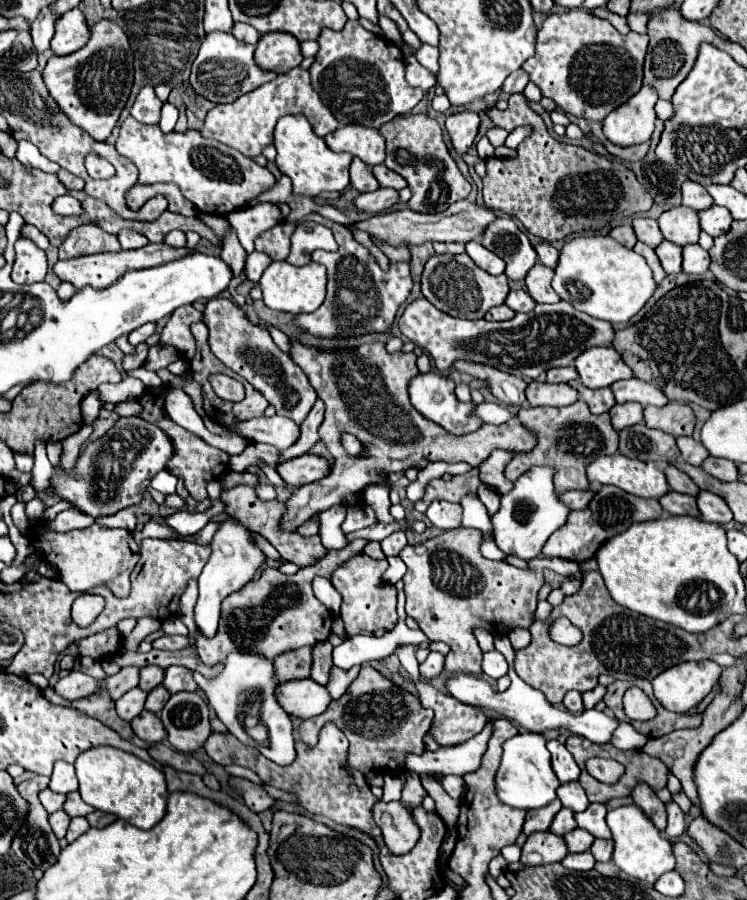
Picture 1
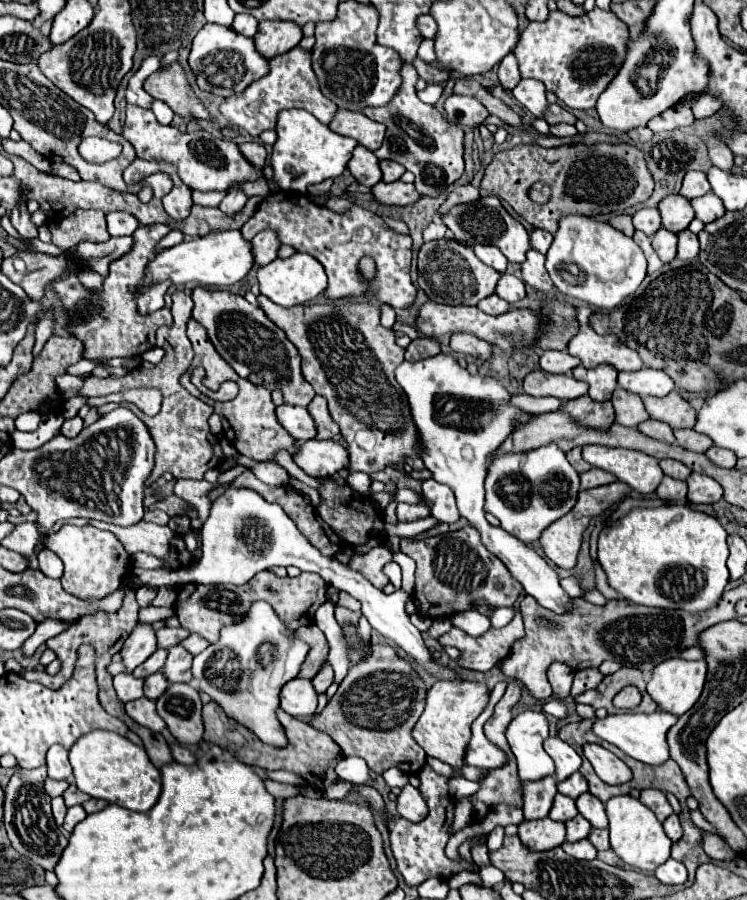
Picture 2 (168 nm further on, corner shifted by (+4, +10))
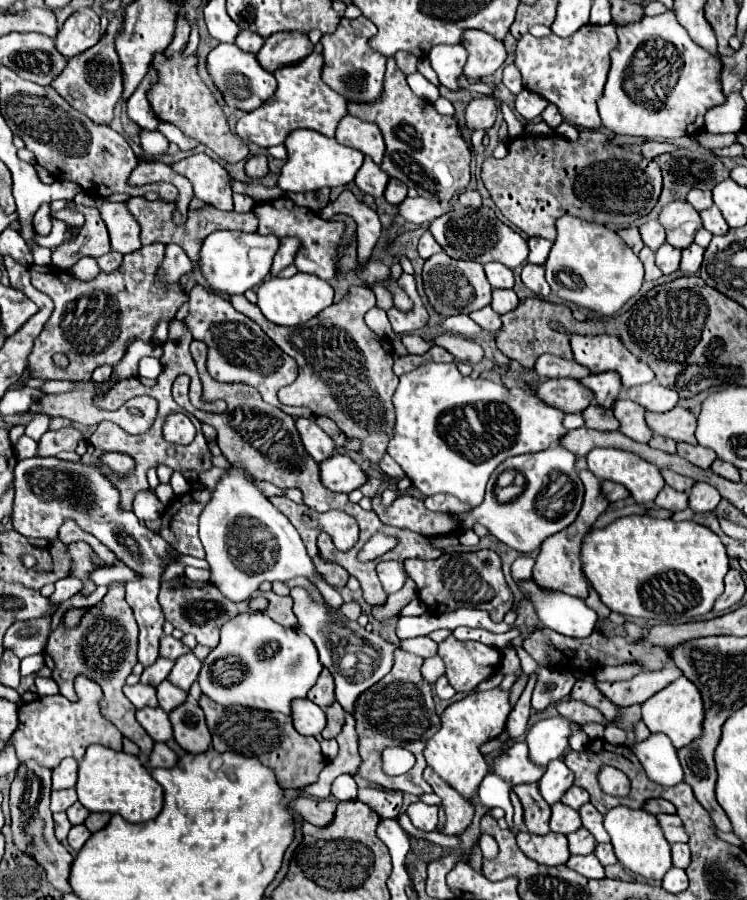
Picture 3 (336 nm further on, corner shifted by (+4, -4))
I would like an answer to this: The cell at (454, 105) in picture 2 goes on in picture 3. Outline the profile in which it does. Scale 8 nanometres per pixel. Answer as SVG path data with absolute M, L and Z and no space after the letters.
M481 96L481 98L471 100L465 110L467 128L489 130L499 114L499 106L501 106L501 100L495 96Z

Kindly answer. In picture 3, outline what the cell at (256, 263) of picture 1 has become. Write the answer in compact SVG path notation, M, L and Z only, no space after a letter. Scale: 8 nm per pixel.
M281 238L281 246L279 246L279 252L275 254L271 274L277 274L277 272L281 272L283 268L291 266L293 260L295 260L295 252L297 252L299 248L301 248L301 240L297 240L297 238Z

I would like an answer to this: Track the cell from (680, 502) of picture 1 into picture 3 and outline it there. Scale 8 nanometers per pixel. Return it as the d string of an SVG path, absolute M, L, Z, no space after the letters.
M663 486L663 490L657 494L655 504L659 508L667 508L671 512L679 512L687 508L687 494L685 492L677 492L671 486Z

